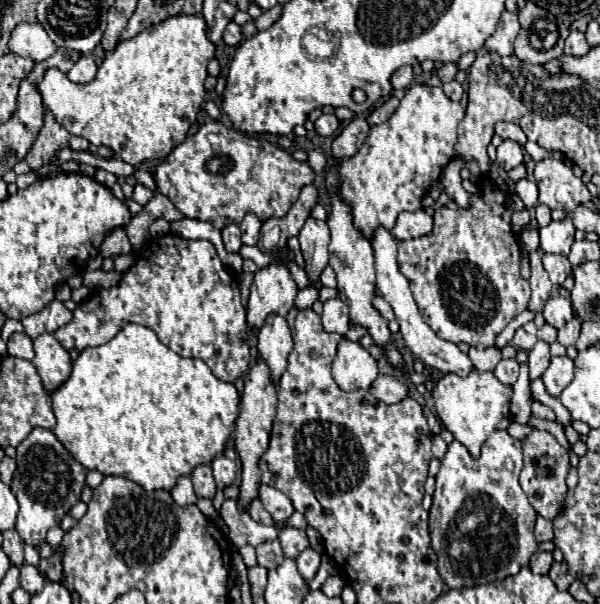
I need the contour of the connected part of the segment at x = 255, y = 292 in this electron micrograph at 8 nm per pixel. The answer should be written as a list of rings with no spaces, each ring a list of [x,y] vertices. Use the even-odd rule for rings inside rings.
[[[274,263],[258,269],[250,289],[246,323],[250,329],[260,329],[268,315],[286,317],[294,307],[294,297],[298,293],[296,283],[284,263]]]

